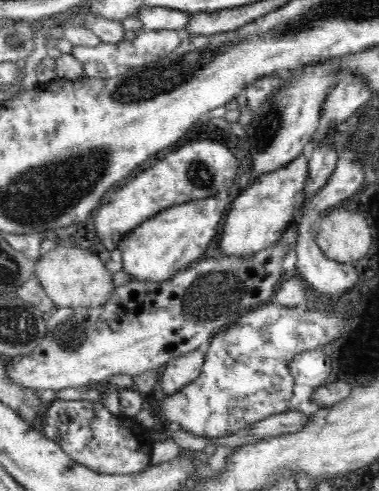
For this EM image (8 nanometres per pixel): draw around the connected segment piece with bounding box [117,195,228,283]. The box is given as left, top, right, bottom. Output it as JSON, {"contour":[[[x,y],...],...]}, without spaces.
{"contour":[[[218,196],[165,208],[124,235],[117,248],[122,254],[122,270],[130,280],[161,283],[200,260],[218,234],[222,216],[228,208],[225,197],[220,200]]]}

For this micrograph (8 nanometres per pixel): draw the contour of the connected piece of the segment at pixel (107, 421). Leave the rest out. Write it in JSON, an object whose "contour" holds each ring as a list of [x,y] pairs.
{"contour":[[[55,400],[46,405],[36,425],[38,430],[56,442],[72,460],[108,475],[134,475],[150,466],[152,440],[135,419],[112,415],[103,404],[90,400]]]}

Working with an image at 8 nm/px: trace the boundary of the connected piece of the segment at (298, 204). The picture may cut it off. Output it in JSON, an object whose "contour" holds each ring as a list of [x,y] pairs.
{"contour":[[[302,154],[284,165],[284,168],[262,174],[250,188],[241,192],[233,200],[225,219],[219,244],[222,254],[228,257],[251,257],[255,252],[277,243],[304,204],[307,181],[308,158]]]}

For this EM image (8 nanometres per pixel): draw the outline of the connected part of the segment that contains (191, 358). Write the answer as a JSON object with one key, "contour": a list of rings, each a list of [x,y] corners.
{"contour":[[[194,349],[168,360],[164,369],[161,370],[159,382],[166,397],[180,392],[182,388],[200,376],[204,364],[204,354],[206,352]]]}

